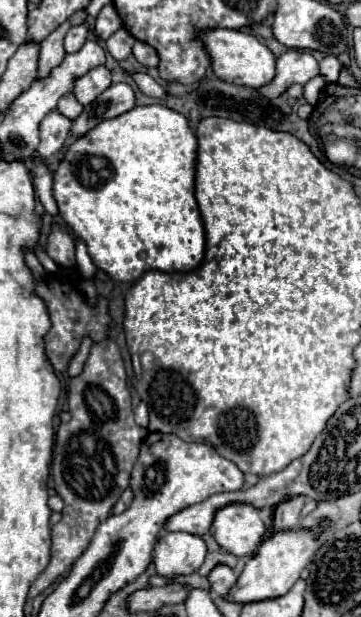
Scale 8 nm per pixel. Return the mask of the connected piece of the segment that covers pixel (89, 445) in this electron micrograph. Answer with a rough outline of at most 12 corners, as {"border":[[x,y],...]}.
{"border":[[113,340],[69,382],[53,448],[63,520],[31,598],[85,552],[147,432]]}

